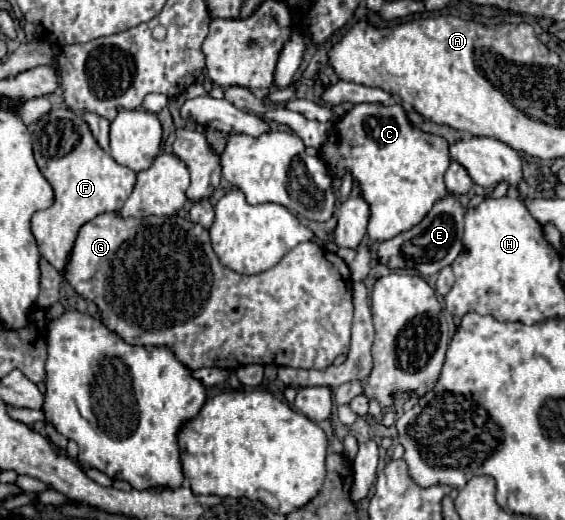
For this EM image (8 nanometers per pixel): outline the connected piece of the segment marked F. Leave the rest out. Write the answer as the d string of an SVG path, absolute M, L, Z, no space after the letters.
M63 108L63 110L51 110L49 114L41 116L39 122L35 124L33 132L31 132L31 140L33 140L33 152L35 152L35 160L37 160L37 166L41 170L41 174L49 180L53 192L55 192L55 200L53 204L47 208L47 210L39 210L33 214L31 218L31 230L33 230L33 236L39 244L39 252L59 270L63 272L65 270L65 264L67 264L67 258L69 258L69 252L73 248L73 242L75 242L75 236L79 232L79 228L93 220L97 214L103 214L103 212L117 212L123 202L129 198L133 186L135 186L135 172L117 164L107 152L103 152L95 138L91 136L91 130L89 126L85 124L85 120L81 116L77 116L73 110L69 108Z

